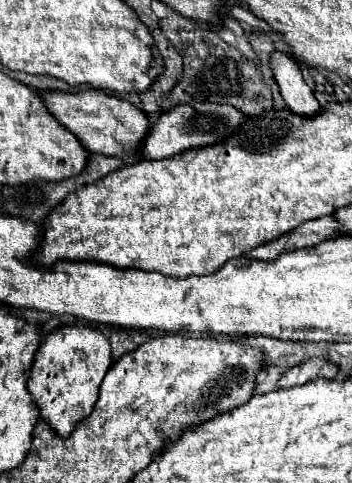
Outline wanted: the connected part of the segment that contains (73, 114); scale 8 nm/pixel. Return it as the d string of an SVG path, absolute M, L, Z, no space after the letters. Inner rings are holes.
M88 89L80 93L50 91L44 95L44 101L48 109L56 115L56 119L64 123L80 139L80 143L86 145L90 153L134 157L140 151L146 133L150 131L150 121L142 109L138 109L126 99L106 95L104 91L96 91L96 89Z

